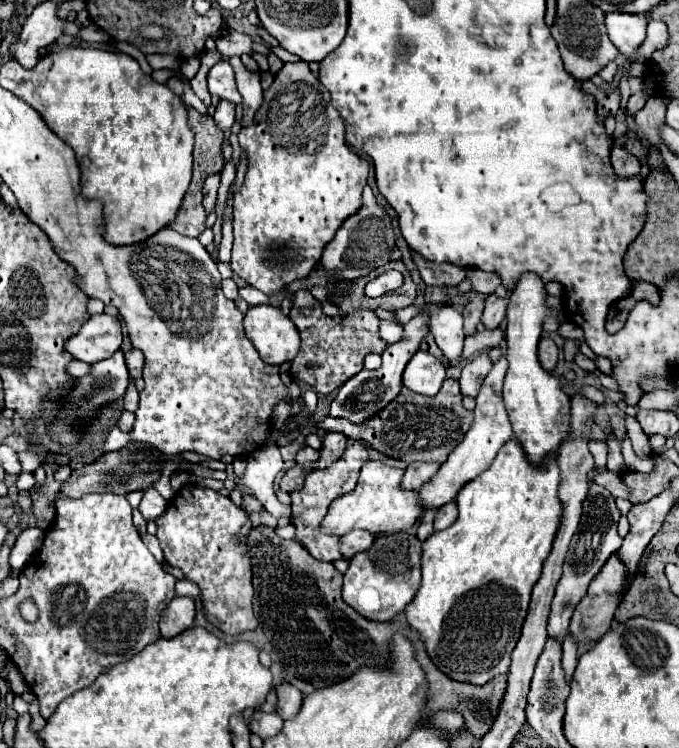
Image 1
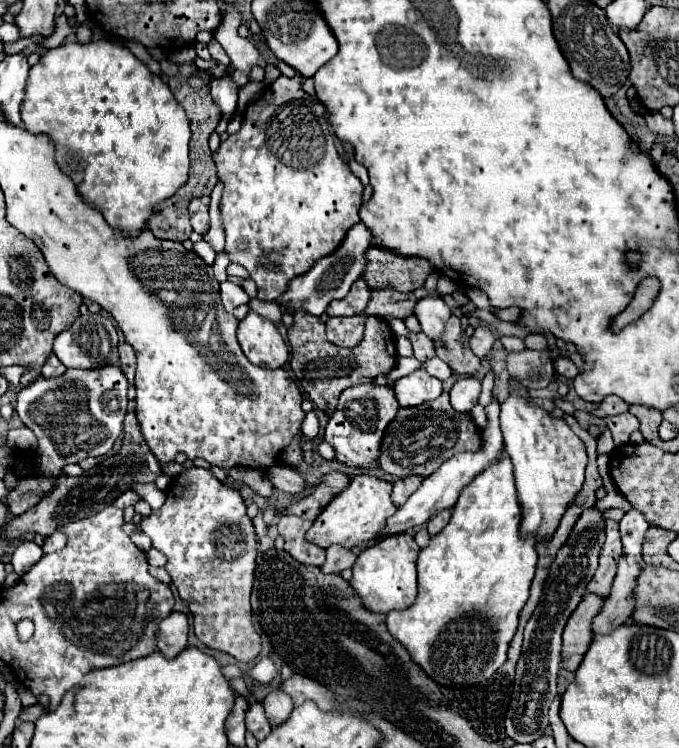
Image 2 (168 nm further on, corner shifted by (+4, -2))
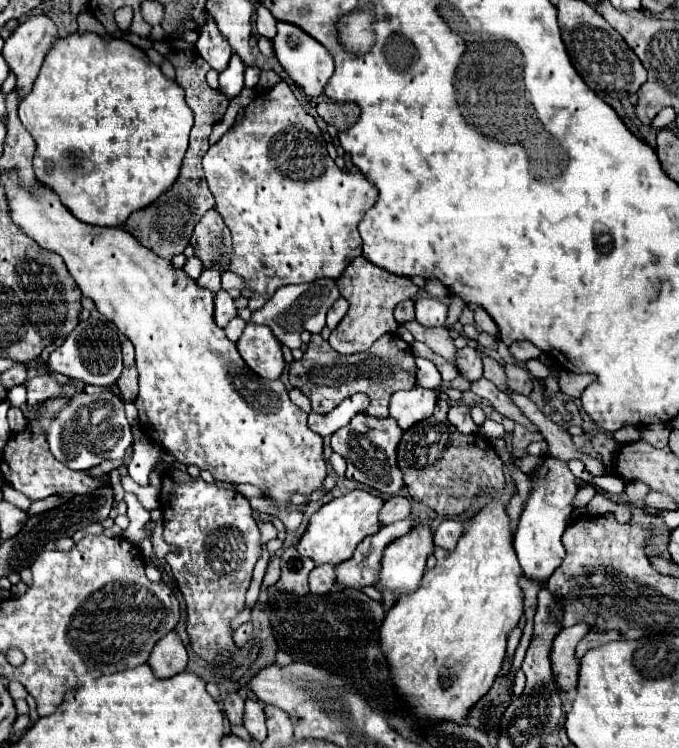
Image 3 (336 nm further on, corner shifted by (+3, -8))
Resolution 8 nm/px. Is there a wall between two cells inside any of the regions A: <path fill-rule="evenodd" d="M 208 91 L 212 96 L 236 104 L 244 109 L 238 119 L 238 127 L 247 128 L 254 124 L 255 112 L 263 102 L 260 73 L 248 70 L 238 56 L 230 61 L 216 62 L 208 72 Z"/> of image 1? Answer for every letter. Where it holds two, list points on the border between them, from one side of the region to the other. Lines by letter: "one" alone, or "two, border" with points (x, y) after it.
A: two, border (230, 61), (235, 82), (241, 102)

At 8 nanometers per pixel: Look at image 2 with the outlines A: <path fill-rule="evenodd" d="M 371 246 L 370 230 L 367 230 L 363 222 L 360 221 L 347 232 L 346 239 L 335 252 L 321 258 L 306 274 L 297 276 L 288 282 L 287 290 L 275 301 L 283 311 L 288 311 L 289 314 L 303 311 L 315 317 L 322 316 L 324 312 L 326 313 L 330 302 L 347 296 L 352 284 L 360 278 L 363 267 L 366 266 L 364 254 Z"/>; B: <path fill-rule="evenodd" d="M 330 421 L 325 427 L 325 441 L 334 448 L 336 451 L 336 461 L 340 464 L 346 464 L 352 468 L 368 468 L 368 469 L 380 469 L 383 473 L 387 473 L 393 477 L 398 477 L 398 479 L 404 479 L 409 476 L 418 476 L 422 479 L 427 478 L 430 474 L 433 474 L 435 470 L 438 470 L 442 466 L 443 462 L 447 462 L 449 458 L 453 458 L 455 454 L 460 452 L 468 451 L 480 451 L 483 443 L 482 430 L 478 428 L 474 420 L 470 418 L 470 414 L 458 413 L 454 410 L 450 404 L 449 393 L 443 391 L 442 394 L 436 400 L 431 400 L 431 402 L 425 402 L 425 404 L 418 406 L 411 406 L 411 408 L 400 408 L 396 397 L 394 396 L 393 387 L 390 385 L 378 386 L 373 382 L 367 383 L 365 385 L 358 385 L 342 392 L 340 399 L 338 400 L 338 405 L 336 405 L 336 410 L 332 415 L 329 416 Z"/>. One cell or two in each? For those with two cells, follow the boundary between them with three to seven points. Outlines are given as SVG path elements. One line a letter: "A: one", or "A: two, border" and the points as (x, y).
A: one
B: two, border (400, 408), (385, 428), (382, 436), (378, 452), (379, 456), (377, 458), (379, 468)

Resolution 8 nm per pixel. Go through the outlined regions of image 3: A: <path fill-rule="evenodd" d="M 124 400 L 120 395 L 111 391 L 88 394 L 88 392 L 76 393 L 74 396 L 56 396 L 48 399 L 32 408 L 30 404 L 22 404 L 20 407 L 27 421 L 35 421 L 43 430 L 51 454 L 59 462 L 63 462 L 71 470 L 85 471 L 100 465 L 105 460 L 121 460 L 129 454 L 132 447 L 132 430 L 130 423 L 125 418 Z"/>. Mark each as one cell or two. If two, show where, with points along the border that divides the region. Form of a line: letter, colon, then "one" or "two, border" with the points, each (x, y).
A: one

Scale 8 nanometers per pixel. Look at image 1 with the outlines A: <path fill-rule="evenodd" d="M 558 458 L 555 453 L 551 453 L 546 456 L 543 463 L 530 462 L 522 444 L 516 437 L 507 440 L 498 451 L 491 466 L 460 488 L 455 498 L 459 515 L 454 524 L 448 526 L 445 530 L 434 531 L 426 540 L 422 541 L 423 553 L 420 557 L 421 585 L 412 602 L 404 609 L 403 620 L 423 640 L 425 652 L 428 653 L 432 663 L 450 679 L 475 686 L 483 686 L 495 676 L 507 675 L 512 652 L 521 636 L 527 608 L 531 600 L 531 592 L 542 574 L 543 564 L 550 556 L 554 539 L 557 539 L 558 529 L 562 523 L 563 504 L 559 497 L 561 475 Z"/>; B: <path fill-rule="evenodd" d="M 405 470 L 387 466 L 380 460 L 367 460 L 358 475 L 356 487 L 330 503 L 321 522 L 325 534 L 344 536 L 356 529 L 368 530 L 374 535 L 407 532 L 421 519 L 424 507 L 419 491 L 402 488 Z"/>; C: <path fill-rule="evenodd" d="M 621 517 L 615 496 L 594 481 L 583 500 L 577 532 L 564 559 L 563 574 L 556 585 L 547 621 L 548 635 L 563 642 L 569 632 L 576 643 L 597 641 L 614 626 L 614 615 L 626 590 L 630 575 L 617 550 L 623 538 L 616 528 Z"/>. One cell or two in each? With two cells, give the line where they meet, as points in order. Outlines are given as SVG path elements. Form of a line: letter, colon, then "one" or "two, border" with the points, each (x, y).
A: one
B: one
C: two, border (616, 553), (604, 562), (587, 585), (585, 594), (572, 612), (569, 631)

